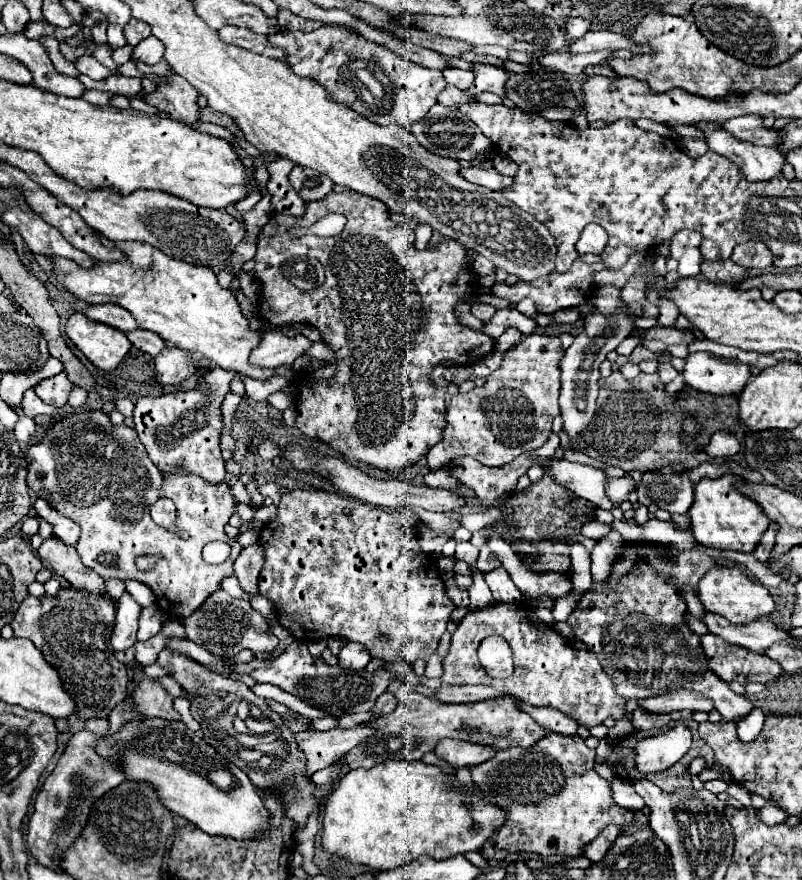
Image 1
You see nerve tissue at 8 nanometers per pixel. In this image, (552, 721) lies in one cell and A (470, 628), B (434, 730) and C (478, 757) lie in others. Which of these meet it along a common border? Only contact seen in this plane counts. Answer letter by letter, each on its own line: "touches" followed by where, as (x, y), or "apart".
A: touches (553, 708)
B: touches (532, 717)
C: apart

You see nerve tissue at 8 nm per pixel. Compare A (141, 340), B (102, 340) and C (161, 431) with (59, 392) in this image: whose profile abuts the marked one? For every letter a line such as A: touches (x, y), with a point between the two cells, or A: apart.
A: apart
B: apart
C: apart

